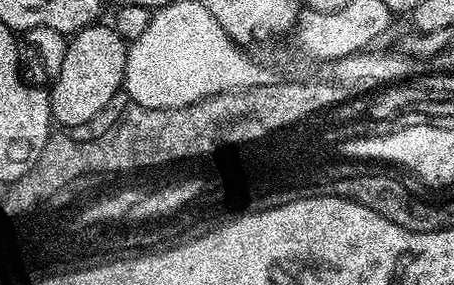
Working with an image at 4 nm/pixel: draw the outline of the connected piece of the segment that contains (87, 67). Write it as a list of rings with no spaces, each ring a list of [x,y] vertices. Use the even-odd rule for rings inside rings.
[[[114,38],[114,62],[105,62],[94,54],[86,54],[86,46],[82,42],[73,43],[72,52],[64,56],[64,64],[60,72],[53,79],[54,86],[50,90],[50,112],[59,127],[73,128],[84,124],[84,120],[92,120],[108,100],[123,85],[128,73],[128,42],[121,38]]]

